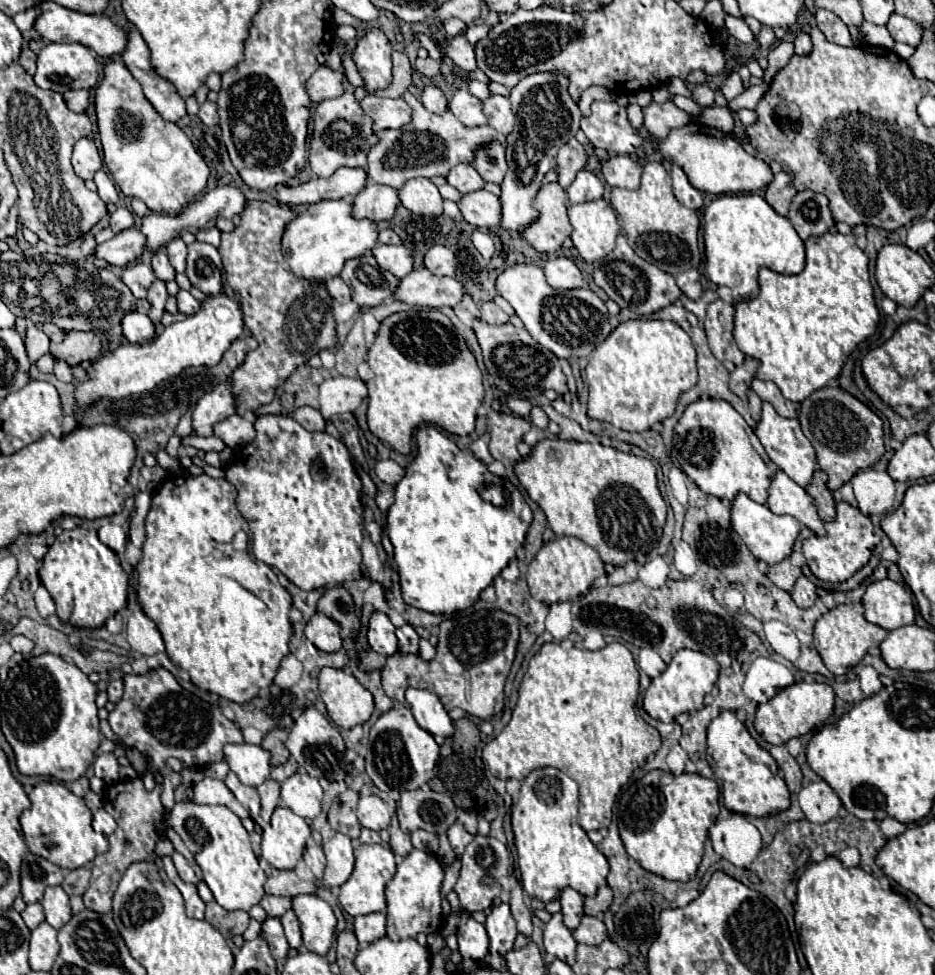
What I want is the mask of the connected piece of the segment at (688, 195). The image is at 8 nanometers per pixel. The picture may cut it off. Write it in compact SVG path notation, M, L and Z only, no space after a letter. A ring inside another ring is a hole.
M671 165L669 175L671 175L671 185L673 185L673 193L675 193L677 201L689 209L701 209L703 207L703 193L687 181L685 171L679 165Z

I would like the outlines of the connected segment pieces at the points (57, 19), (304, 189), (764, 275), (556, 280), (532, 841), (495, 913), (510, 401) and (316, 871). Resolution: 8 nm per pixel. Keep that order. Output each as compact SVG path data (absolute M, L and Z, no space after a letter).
M51 1L41 3L41 17L37 19L35 29L41 33L41 37L47 43L49 41L55 41L55 43L81 43L81 45L93 49L103 59L119 57L127 47L127 31L121 25L113 23L107 15L85 15L85 13L65 9L57 3L51 3Z
M341 167L331 177L325 179L311 179L297 187L279 185L273 193L275 201L297 207L297 205L311 205L321 199L343 199L355 197L367 185L367 171L359 167Z
M825 233L805 241L805 269L797 275L781 275L771 269L759 271L759 295L751 301L735 303L735 341L739 349L761 361L757 377L773 381L789 401L805 401L813 391L823 389L829 379L835 379L851 351L869 339L879 325L879 311L873 299L869 281L869 259L855 245L853 235Z
M557 257L557 259L549 259L545 263L545 277L547 277L547 283L557 289L557 291L563 291L563 289L577 289L577 287L583 287L585 281L583 281L583 275L581 271L577 269L577 265L567 259L567 257Z
M545 767L543 771L535 769L521 783L519 801L511 807L511 823L513 823L515 847L517 847L517 855L519 855L521 883L523 883L523 889L529 893L529 897L537 897L543 903L549 903L549 901L559 899L559 895L565 887L573 887L581 895L591 897L597 893L599 885L605 883L605 877L609 873L609 863L607 863L605 855L591 843L587 833L579 827L577 807L579 807L577 783L559 769L553 769L553 767Z
M501 903L499 907L493 907L491 913L487 915L485 929L491 939L491 953L495 951L499 955L505 955L507 951L513 949L513 943L517 937L517 927L515 927L515 919L509 911L509 905Z
M507 397L507 405L509 405L509 409L511 409L515 415L519 415L519 417L523 417L523 419L529 417L529 411L531 411L531 403L529 403L529 401L515 399L515 397Z
M309 841L309 845L307 845L303 857L305 857L307 867L313 871L313 875L315 875L317 879L321 879L321 877L323 877L323 871L325 871L325 855L323 855L321 845Z

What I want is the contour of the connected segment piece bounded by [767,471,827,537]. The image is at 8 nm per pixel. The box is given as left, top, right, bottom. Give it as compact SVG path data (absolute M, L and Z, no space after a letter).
M777 471L771 481L767 507L773 513L793 515L805 527L809 527L815 535L823 537L827 533L823 529L823 521L817 515L817 507L813 503L813 497L803 487L799 487L793 479L789 479L783 471Z

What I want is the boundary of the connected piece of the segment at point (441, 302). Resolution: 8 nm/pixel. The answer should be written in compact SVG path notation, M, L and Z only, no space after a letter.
M427 267L413 269L405 279L401 279L397 291L393 293L395 299L441 309L441 307L455 307L463 299L463 283L453 277L437 277Z

